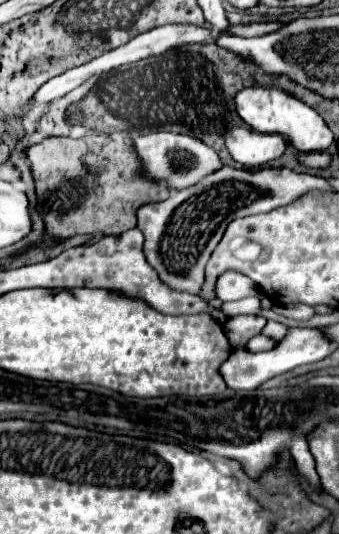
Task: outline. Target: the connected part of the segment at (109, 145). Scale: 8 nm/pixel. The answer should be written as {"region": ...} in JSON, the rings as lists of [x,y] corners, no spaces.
{"region":[[[122,131],[112,135],[86,135],[80,139],[48,137],[24,149],[34,177],[38,211],[44,219],[44,235],[50,235],[54,241],[66,241],[76,235],[120,235],[136,227],[136,209],[140,205],[168,199],[170,187],[164,181],[148,181],[140,171],[134,173],[134,149],[126,149],[126,141],[132,139]]]}

